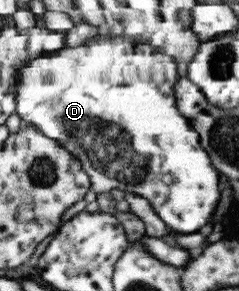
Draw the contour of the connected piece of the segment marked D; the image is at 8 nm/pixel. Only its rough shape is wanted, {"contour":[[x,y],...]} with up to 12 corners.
{"contour":[[97,36],[20,69],[17,115],[177,233],[222,198],[177,60]]}

